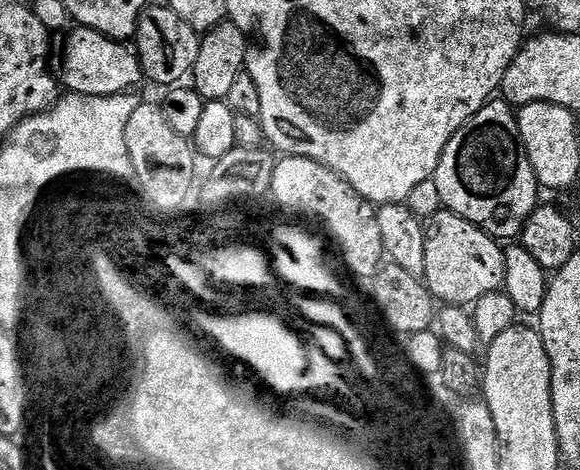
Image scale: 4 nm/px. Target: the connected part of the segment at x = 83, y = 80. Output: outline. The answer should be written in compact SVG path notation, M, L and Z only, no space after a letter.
M76 25L67 36L68 38L63 42L63 63L60 66L58 63L57 74L62 85L66 89L68 86L67 90L72 95L117 96L118 94L130 94L139 88L135 86L144 85L145 79L139 56L130 45L105 36L93 28L85 28L80 25Z

